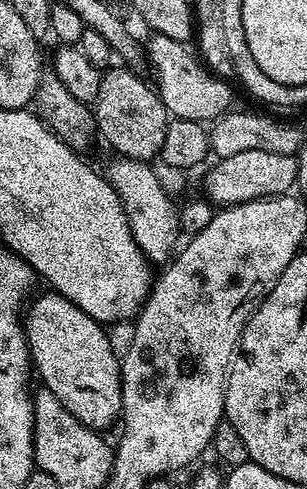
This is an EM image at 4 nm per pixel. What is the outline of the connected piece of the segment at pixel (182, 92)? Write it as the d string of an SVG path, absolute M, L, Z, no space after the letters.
M157 33L149 38L146 61L152 64L152 73L156 76L154 88L175 120L211 123L233 108L228 81L214 73L195 52L192 54L185 42L166 39L166 35Z

